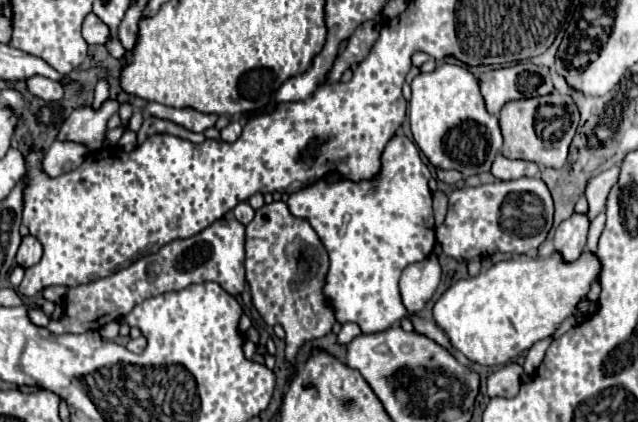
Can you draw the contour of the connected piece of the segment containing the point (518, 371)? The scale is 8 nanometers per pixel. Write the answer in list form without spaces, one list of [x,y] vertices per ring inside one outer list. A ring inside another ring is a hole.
[[[509,364],[509,366],[503,366],[501,370],[493,372],[489,378],[487,378],[487,394],[493,398],[493,396],[503,396],[503,398],[515,398],[519,394],[519,388],[521,388],[521,378],[523,374],[523,368],[519,364]]]

